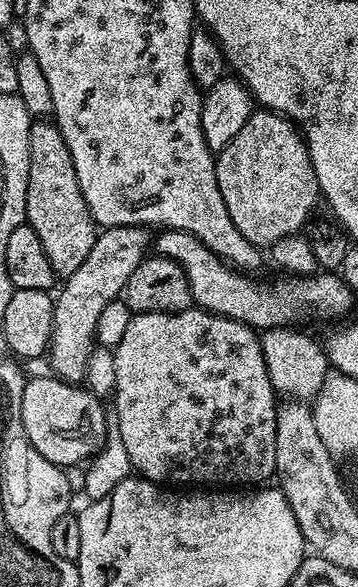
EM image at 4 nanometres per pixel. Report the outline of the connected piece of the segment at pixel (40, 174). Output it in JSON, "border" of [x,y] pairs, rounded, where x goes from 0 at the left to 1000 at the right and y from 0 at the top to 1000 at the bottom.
{"border":[[[92,204],[81,210],[70,378],[98,388],[98,402],[109,402],[120,429],[131,429],[131,443],[142,443],[151,468],[170,477],[184,477],[229,455],[277,397],[277,387],[243,354],[243,341],[232,341],[187,239],[176,239],[176,225],[148,204]]]}

